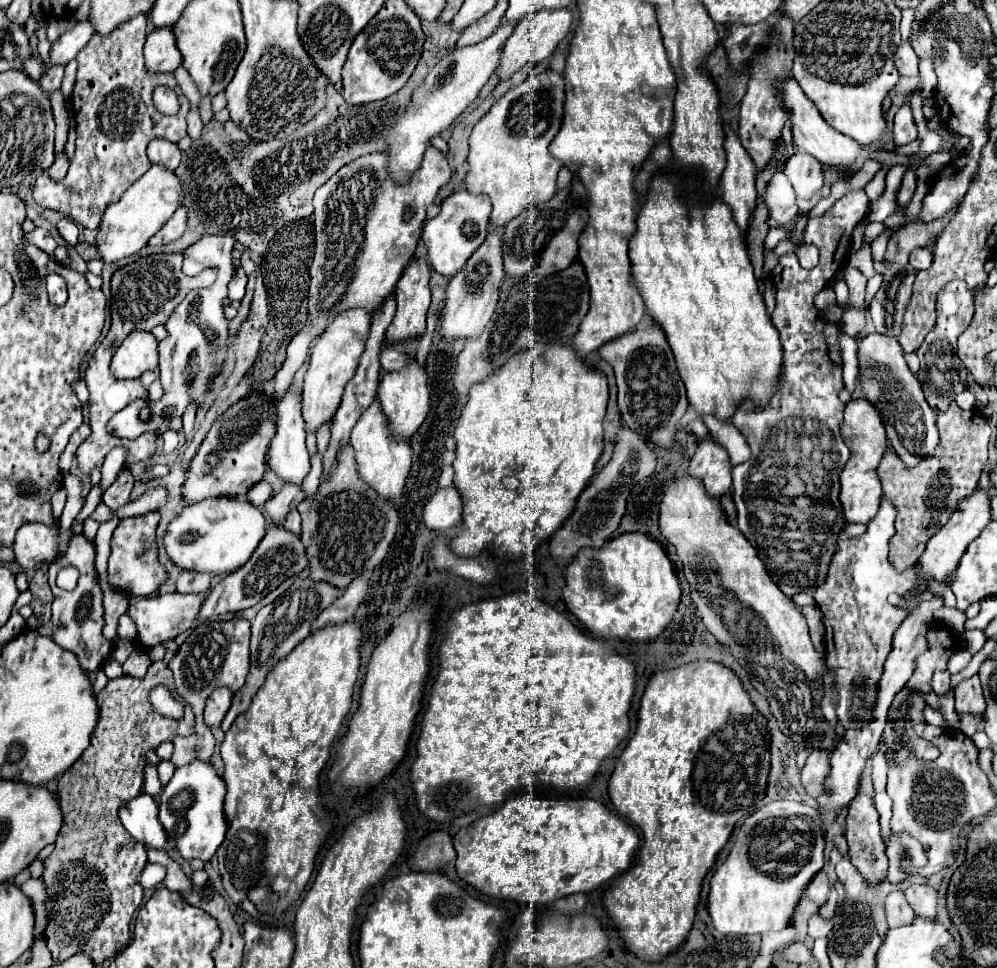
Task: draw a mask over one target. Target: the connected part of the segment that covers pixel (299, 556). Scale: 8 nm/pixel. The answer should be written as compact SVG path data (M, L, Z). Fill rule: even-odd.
M269 523L265 537L257 545L257 549L251 555L251 559L247 561L247 565L243 565L243 569L237 569L235 573L223 577L221 583L209 591L197 617L209 619L209 617L217 617L221 613L249 609L255 603L259 603L267 593L277 589L285 579L303 571L307 565L309 565L309 559L307 559L307 551L305 551L305 545L301 541L301 535L287 531L285 525Z

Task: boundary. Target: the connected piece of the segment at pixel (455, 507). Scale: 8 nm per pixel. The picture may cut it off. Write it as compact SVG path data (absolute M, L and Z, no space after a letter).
M455 487L437 489L433 499L427 501L423 507L423 523L431 531L445 531L457 527L461 521L463 501Z

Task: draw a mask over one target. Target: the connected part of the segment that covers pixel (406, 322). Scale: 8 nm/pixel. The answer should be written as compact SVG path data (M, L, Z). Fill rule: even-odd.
M413 257L401 273L401 279L395 285L397 311L387 327L387 339L413 339L425 331L427 309L431 303L429 291L431 269L423 257Z

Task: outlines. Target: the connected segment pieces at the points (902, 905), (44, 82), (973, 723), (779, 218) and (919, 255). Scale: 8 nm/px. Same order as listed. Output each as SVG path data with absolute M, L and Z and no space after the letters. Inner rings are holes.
M893 891L885 899L885 915L889 927L907 925L915 919L915 913L911 913L907 901L903 901L903 891Z
M51 67L45 71L45 75L39 79L41 91L45 97L51 97L53 91L57 91L61 87L61 79L63 79L63 67Z
M963 715L961 717L961 731L967 735L967 737L971 737L977 729L979 729L979 725L981 725L981 717L975 717L975 715Z
M783 167L775 169L765 199L769 205L769 217L775 219L777 225L789 225L799 213L795 205L795 193L791 189L791 183L783 175Z
M919 247L909 255L909 263L913 269L927 269L927 265L931 265L931 257L933 253L927 247Z

